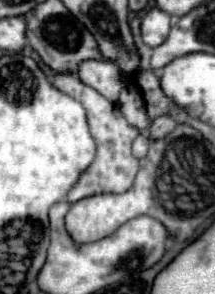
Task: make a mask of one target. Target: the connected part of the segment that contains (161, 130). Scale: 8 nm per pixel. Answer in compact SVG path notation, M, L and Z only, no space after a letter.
M161 115L161 117L157 117L157 119L151 121L149 131L151 131L151 137L153 137L153 139L163 139L163 137L169 135L175 127L177 127L177 121L175 121L173 117Z

